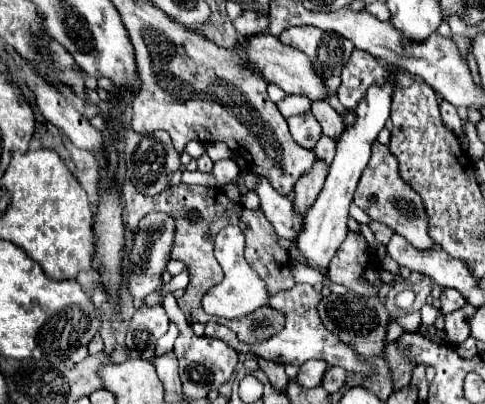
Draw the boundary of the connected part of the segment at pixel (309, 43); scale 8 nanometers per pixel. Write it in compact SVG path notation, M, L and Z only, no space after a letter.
M313 25L289 27L281 33L279 41L305 53L321 77L341 75L341 69L347 65L353 51L353 43L349 39L343 39L333 31L321 31Z

